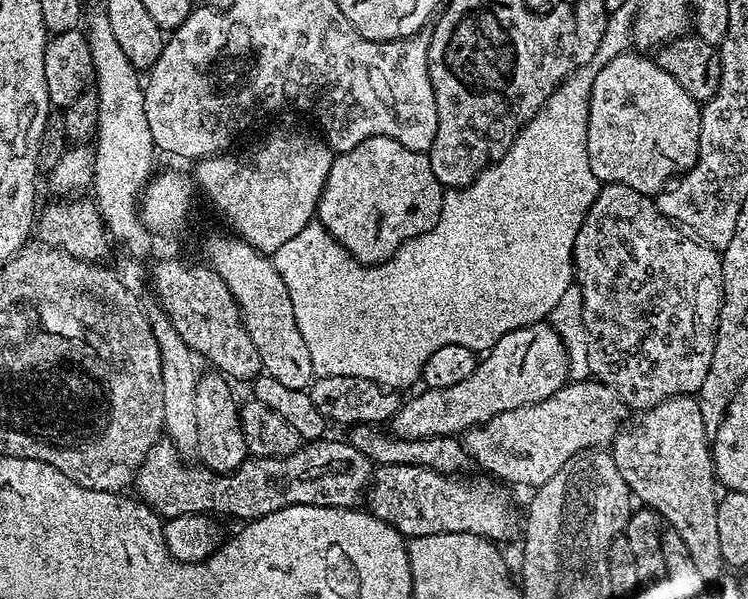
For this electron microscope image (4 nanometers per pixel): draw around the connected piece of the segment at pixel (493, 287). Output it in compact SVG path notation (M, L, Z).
M577 70L565 76L560 87L550 94L550 98L540 107L540 113L526 124L521 132L514 138L510 150L502 154L496 163L483 168L476 175L476 180L464 188L449 188L444 193L442 214L438 222L430 230L410 238L396 253L383 264L362 264L349 254L345 248L333 238L326 230L326 226L313 222L302 226L294 238L289 238L274 253L274 263L278 274L282 274L282 282L286 282L286 290L290 292L290 302L294 306L294 318L298 322L298 331L306 342L306 350L310 350L312 371L316 376L333 376L346 374L358 378L370 378L387 388L405 390L412 383L419 381L424 375L426 358L438 350L438 346L469 346L472 340L488 340L495 342L501 340L510 330L518 330L527 324L539 324L547 321L552 315L554 306L562 302L562 294L566 294L568 287L574 282L574 242L578 238L578 230L588 213L588 207L600 193L601 182L590 170L588 157L588 103L594 86L596 72L590 70Z

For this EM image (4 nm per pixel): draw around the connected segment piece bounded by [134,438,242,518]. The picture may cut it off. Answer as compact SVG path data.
M168 438L161 439L155 446L144 453L143 460L140 461L139 468L134 473L134 492L143 503L147 504L153 512L164 518L173 516L181 516L182 514L206 514L209 513L210 504L214 508L228 508L232 510L239 509L242 498L232 498L226 496L224 490L218 490L214 484L214 480L218 479L221 473L212 472L209 468L203 466L195 466L191 468L188 464L183 464L180 461L181 453L178 451L175 444Z

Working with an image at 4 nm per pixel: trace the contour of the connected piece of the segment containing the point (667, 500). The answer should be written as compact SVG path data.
M692 394L671 396L669 400L661 400L659 404L652 405L643 416L641 424L629 423L616 433L616 438L610 445L614 462L622 478L626 478L633 497L641 505L649 506L658 513L661 521L668 524L667 527L676 532L682 542L686 542L686 550L690 550L690 558L694 558L694 566L705 582L719 581L726 563L722 556L721 540L718 539L718 481L716 469L712 467L710 434L702 422L700 401Z

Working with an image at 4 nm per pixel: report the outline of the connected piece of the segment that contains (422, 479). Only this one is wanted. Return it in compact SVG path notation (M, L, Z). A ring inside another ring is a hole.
M382 464L372 473L372 482L366 489L367 511L396 528L405 537L430 536L439 532L470 532L475 536L483 536L485 540L501 542L512 540L521 535L522 520L516 517L516 508L508 498L503 483L491 475L484 475L474 480L463 480L460 474L435 472L423 468L420 464Z

